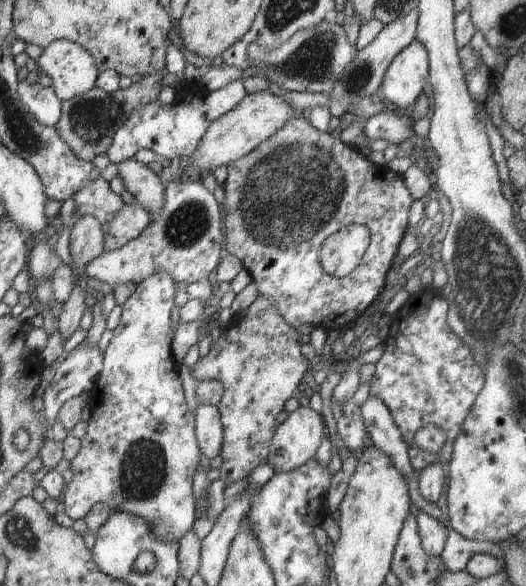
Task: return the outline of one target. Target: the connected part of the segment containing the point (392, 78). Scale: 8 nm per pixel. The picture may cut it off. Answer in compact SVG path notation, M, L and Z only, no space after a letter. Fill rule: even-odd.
M417 38L412 40L391 61L377 95L389 100L392 107L409 108L428 93L428 60L424 44Z

